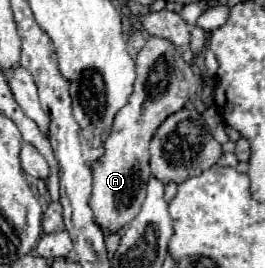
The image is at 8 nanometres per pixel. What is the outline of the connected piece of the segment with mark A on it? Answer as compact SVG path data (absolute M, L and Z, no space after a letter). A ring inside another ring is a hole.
M148 37L146 45L136 57L136 83L134 93L126 107L122 107L112 123L112 133L106 141L106 155L100 165L94 165L94 187L90 197L90 207L94 211L96 223L102 231L120 231L132 217L136 217L144 197L146 183L150 179L148 167L148 143L162 121L180 111L184 103L196 93L198 77L194 77L192 67L180 57L176 47L158 37Z

